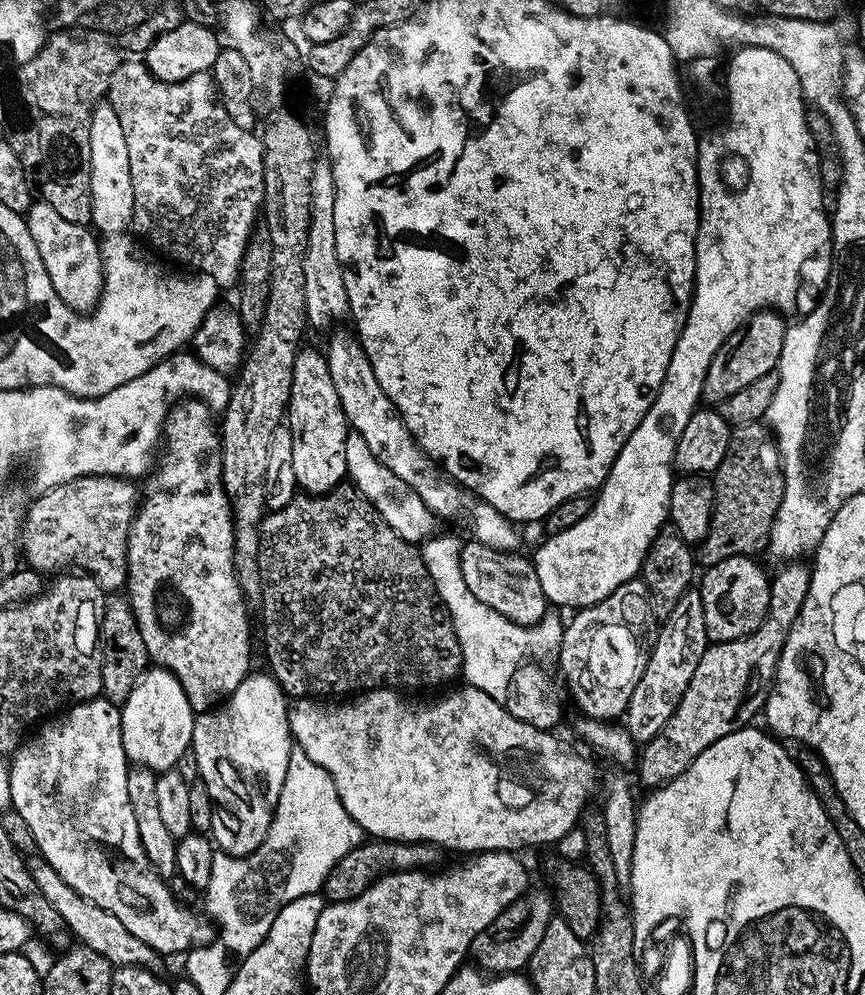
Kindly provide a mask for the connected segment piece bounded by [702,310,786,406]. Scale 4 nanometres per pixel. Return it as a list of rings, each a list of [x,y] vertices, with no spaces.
[[[768,310],[756,312],[738,330],[734,330],[730,338],[722,342],[706,370],[702,386],[702,400],[705,405],[719,406],[726,398],[730,398],[730,394],[738,394],[738,390],[762,378],[762,374],[777,371],[786,331],[786,324],[779,319],[783,320]]]

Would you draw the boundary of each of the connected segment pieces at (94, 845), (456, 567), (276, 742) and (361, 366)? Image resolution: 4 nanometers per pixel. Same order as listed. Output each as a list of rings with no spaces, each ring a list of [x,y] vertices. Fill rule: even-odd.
[[[93,698],[73,703],[69,707],[72,708],[69,712],[64,712],[61,716],[46,721],[32,737],[29,735],[20,747],[11,753],[8,765],[8,781],[10,782],[12,808],[16,809],[18,814],[22,814],[23,821],[30,828],[30,833],[32,833],[36,843],[35,851],[44,855],[41,856],[43,863],[49,864],[74,891],[82,894],[82,898],[102,906],[102,910],[110,910],[110,914],[114,914],[114,918],[118,918],[118,922],[122,922],[122,926],[126,926],[126,930],[130,930],[130,934],[134,934],[134,938],[142,938],[142,942],[146,942],[148,946],[155,949],[161,957],[167,958],[167,956],[174,955],[175,952],[187,953],[191,949],[209,944],[215,938],[218,929],[207,915],[201,914],[199,911],[197,911],[198,913],[191,912],[184,905],[184,902],[173,896],[171,887],[166,883],[165,877],[158,875],[156,868],[150,866],[150,858],[146,858],[146,850],[142,850],[138,825],[134,823],[134,810],[130,810],[130,794],[126,794],[126,778],[128,777],[130,761],[122,746],[120,708],[117,705],[112,705],[108,700],[100,699]]]
[[[433,534],[423,541],[420,553],[426,562],[426,570],[430,570],[430,578],[440,595],[454,630],[458,634],[458,642],[462,646],[462,676],[471,687],[482,690],[482,694],[490,694],[490,698],[501,702],[507,701],[510,682],[514,678],[514,670],[529,658],[553,655],[560,647],[562,635],[561,625],[541,622],[529,630],[523,624],[515,624],[498,614],[490,606],[478,602],[474,594],[466,586],[460,569],[461,541],[452,536]]]
[[[250,674],[230,693],[223,706],[201,712],[194,720],[199,779],[206,782],[216,810],[210,836],[219,851],[231,856],[251,856],[253,848],[266,838],[270,817],[276,811],[276,797],[282,790],[286,754],[294,747],[291,735],[286,734],[286,694],[275,680],[264,676]]]
[[[336,332],[328,340],[326,359],[330,370],[330,379],[334,381],[334,390],[338,390],[338,402],[342,402],[344,417],[348,419],[351,431],[356,432],[370,446],[370,452],[382,466],[386,466],[402,482],[409,484],[426,502],[426,506],[441,521],[466,519],[472,527],[475,543],[490,546],[496,552],[516,552],[519,549],[520,536],[516,533],[517,525],[507,520],[494,506],[490,506],[479,496],[473,496],[466,488],[460,487],[455,480],[449,478],[432,457],[418,447],[416,439],[408,432],[402,422],[394,402],[378,386],[378,378],[374,378],[374,370],[366,358],[364,348],[355,335],[347,336],[344,332]]]

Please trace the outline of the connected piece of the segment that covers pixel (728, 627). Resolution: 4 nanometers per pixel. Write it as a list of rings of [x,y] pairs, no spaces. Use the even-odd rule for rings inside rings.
[[[735,556],[717,564],[709,564],[703,569],[704,577],[701,580],[699,577],[698,589],[709,641],[726,643],[741,639],[762,625],[770,604],[771,586],[769,573],[764,573],[756,562],[750,556]]]

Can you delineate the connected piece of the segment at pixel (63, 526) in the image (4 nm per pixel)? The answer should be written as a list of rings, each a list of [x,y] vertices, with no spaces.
[[[79,476],[73,480],[62,482],[58,486],[49,488],[39,493],[40,497],[33,499],[28,505],[28,512],[24,516],[24,530],[22,533],[22,556],[29,569],[36,569],[41,574],[47,572],[55,573],[57,570],[75,570],[80,574],[87,574],[94,577],[98,582],[101,593],[116,594],[127,585],[128,582],[128,528],[132,525],[138,511],[138,492],[131,479],[123,476]]]

